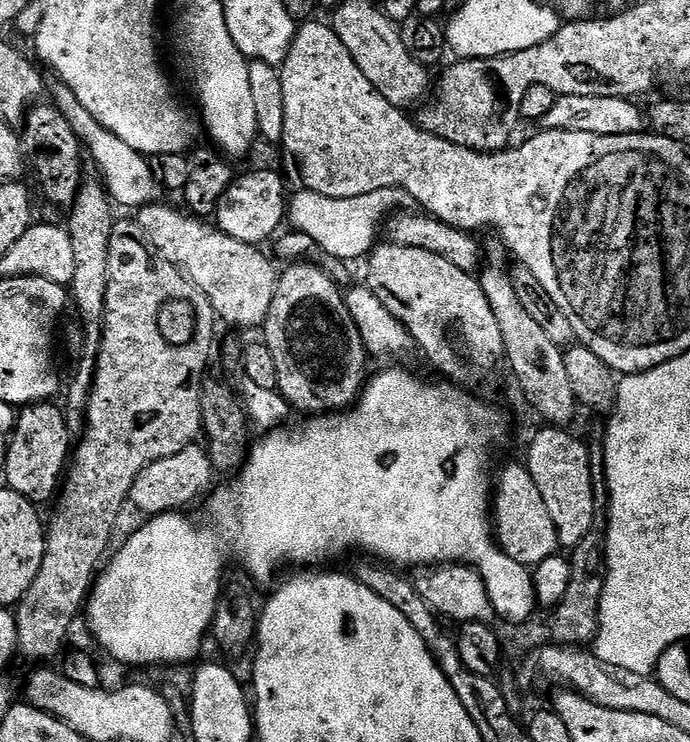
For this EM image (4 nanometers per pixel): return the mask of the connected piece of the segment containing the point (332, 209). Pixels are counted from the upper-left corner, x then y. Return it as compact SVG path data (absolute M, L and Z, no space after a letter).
M400 188L374 190L358 198L326 198L307 190L297 191L297 196L287 201L286 220L295 231L314 239L319 251L347 262L367 257L377 243L376 231L381 231L389 214L409 207L408 196Z

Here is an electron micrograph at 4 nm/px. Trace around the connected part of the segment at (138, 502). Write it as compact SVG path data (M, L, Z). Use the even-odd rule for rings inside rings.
M199 443L191 444L186 446L186 450L178 450L178 454L170 454L170 458L162 458L146 466L142 474L138 474L132 486L131 507L136 507L140 512L148 512L144 514L149 517L160 516L164 512L180 512L213 487L212 476L214 469L207 451Z

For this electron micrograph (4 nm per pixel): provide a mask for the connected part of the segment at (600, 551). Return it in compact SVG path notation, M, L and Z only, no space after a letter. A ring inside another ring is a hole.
M593 530L578 542L576 548L571 549L570 563L570 586L566 586L566 594L562 602L558 602L556 607L551 609L552 625L548 632L551 643L561 646L588 646L595 641L596 631L600 625L600 595L604 589L604 574L606 571L606 561L604 559L603 535L599 536L599 531Z

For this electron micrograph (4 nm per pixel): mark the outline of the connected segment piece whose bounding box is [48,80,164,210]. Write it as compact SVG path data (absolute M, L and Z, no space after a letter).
M54 80L49 83L48 90L55 104L63 117L70 123L70 128L74 130L74 134L79 138L81 145L88 153L89 159L94 160L100 173L99 177L107 189L109 199L117 207L132 208L131 210L139 210L148 204L159 203L164 196L163 188L153 178L153 172L148 164L149 159L141 155L140 152L134 150L126 142L122 141L112 131L106 130L78 98L74 92L70 90L64 83Z

